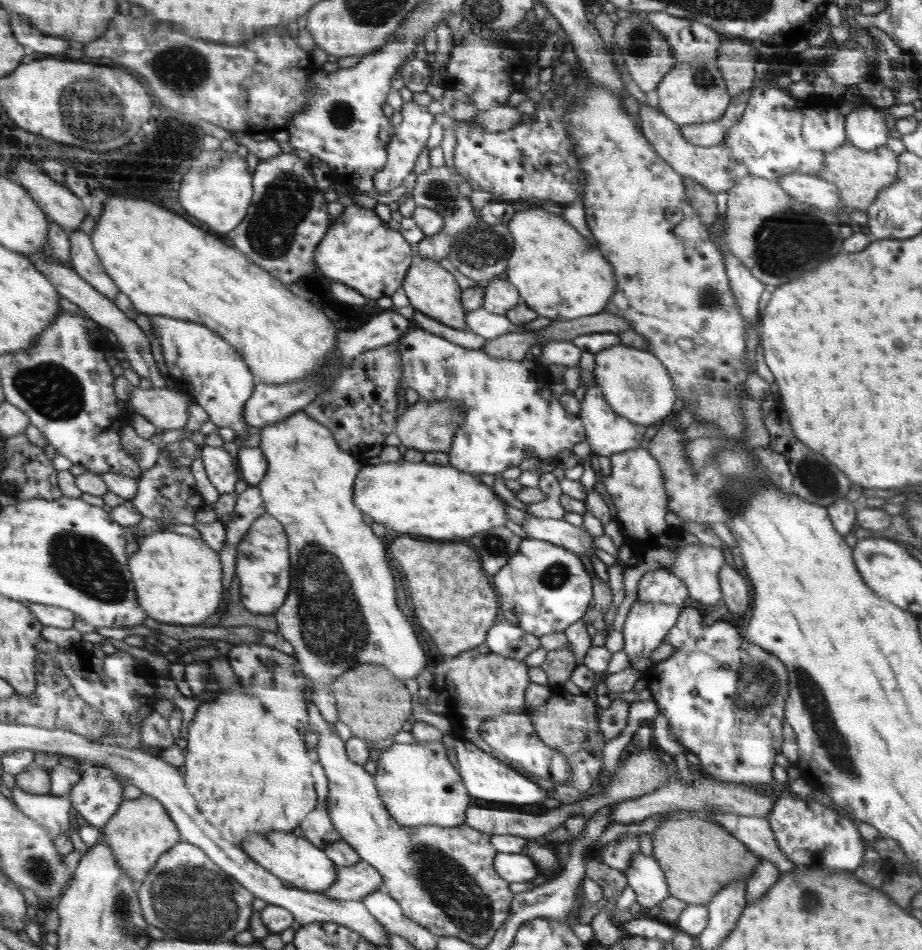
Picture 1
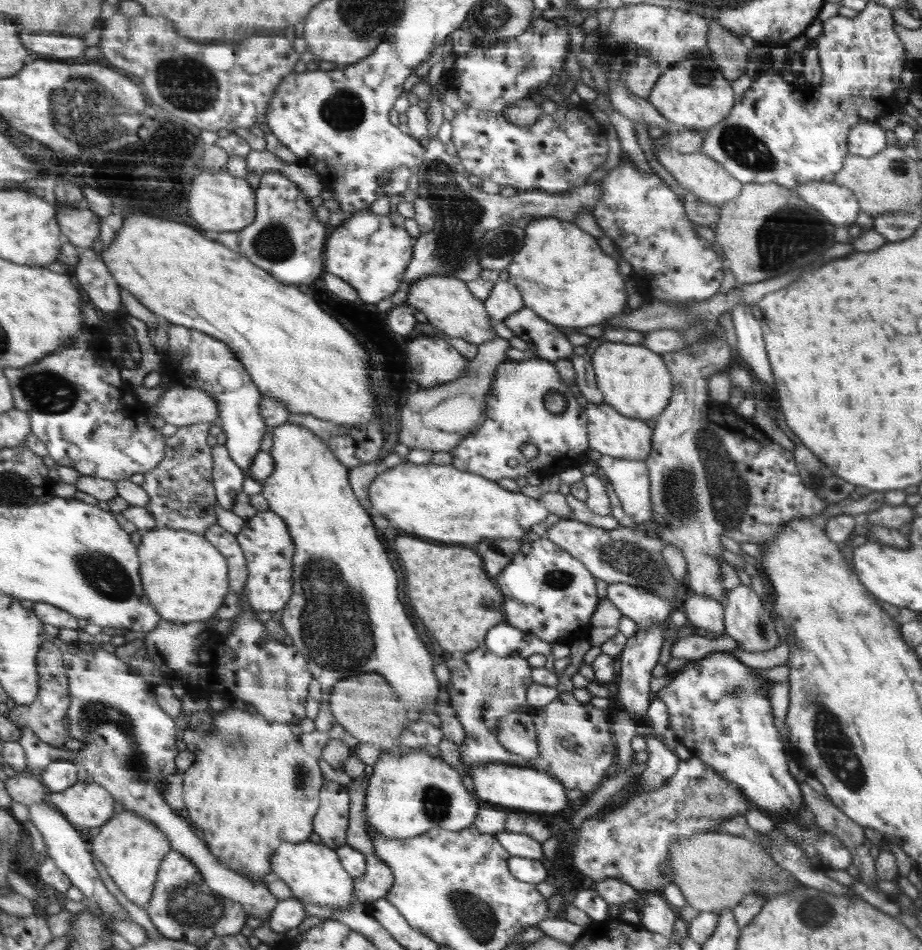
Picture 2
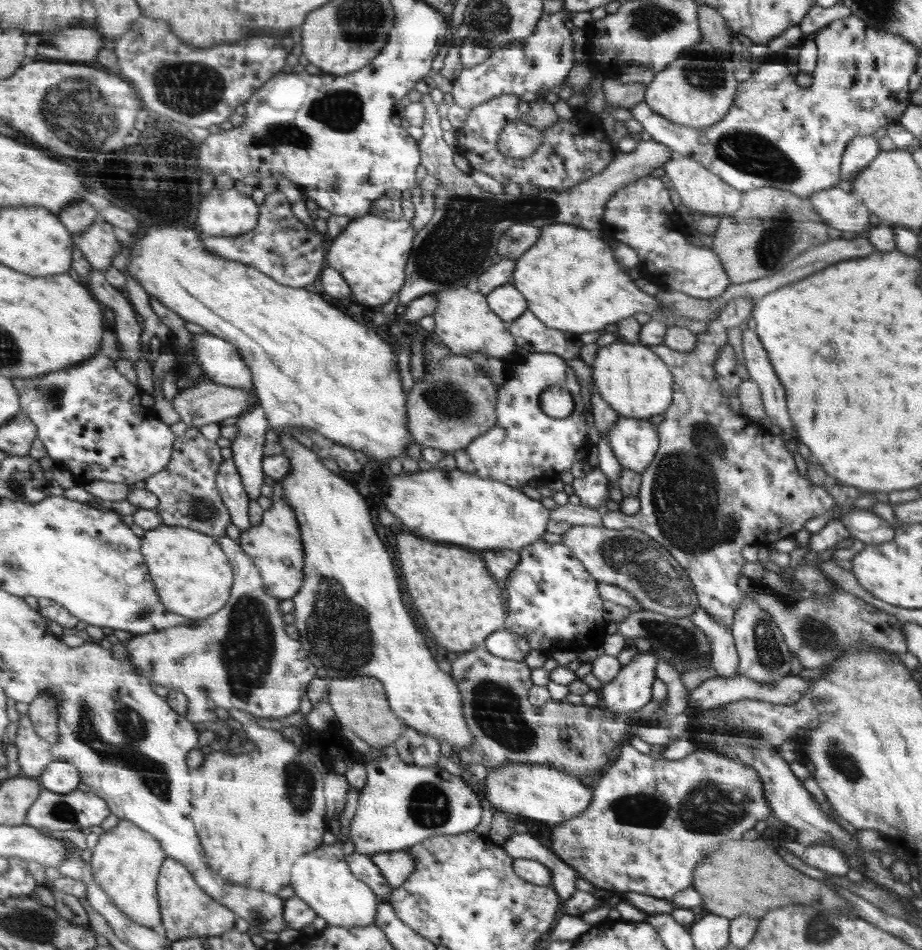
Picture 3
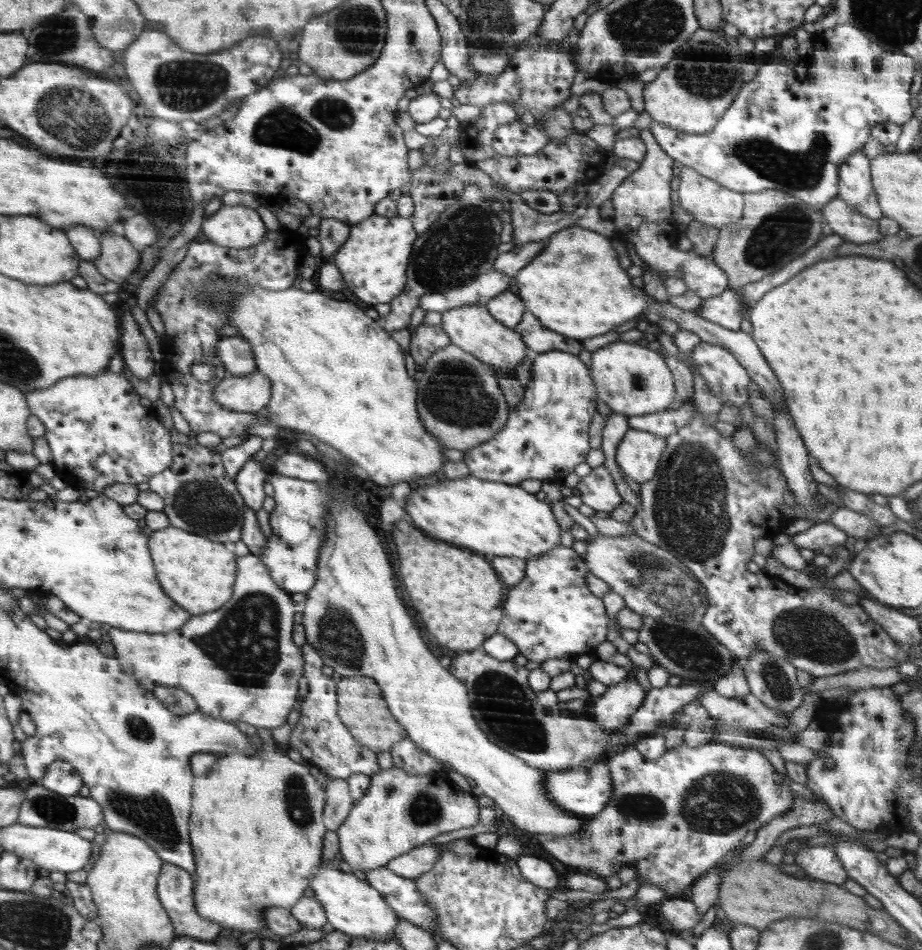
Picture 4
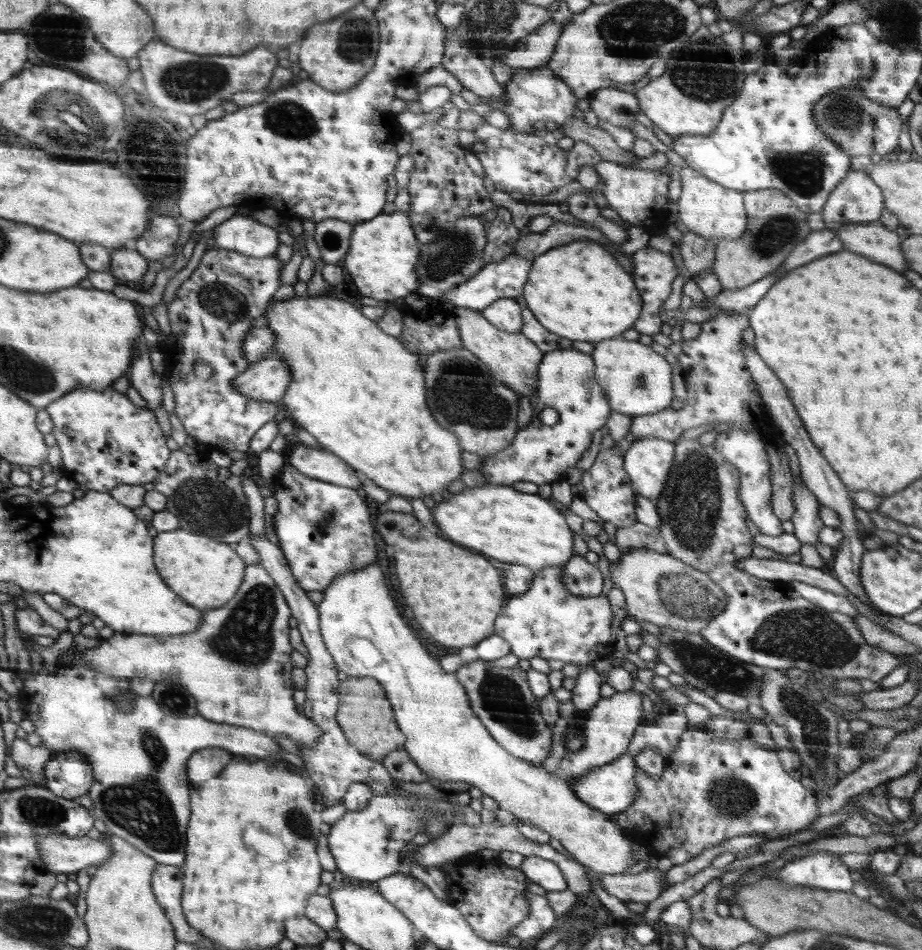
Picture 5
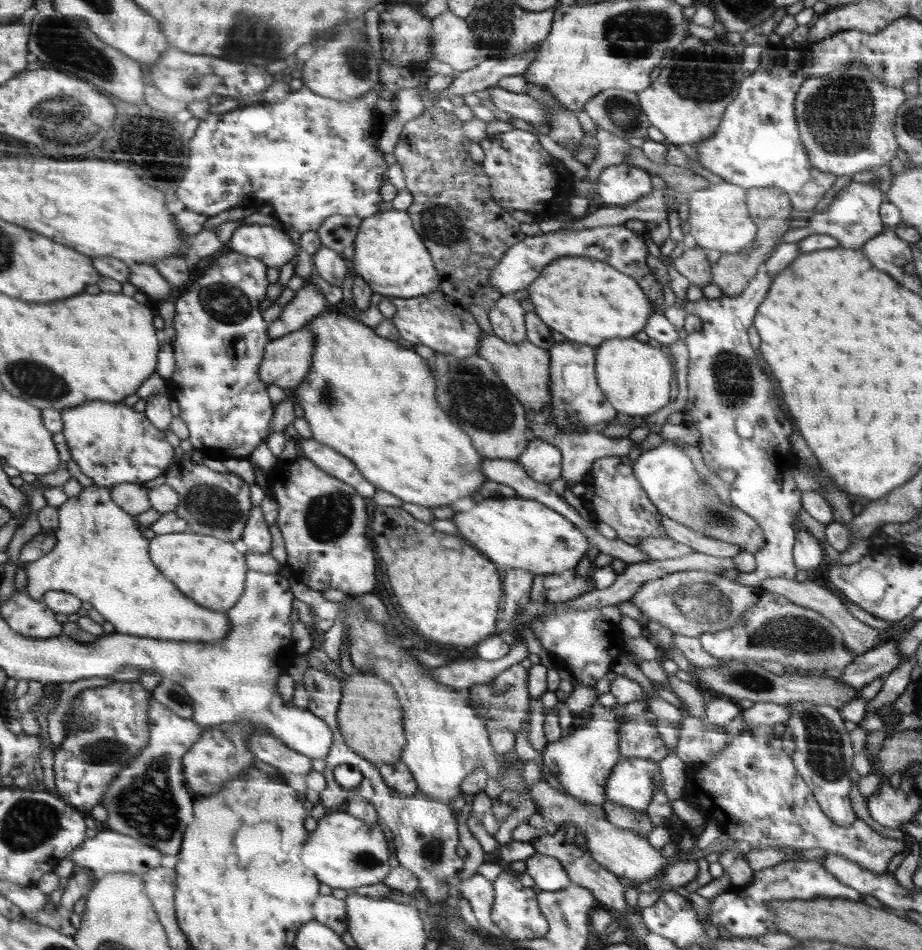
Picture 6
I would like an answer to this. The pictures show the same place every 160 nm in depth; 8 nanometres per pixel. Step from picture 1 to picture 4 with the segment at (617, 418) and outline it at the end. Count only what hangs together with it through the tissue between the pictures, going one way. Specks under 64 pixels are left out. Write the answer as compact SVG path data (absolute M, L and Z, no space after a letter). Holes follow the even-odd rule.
M629 428L618 445L615 459L626 476L642 484L653 479L667 446L665 437Z

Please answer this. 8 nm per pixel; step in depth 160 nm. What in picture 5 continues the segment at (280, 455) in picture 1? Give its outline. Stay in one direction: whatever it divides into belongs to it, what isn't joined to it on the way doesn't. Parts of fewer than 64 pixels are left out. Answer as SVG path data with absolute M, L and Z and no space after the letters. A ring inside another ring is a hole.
M378 561L352 573L339 575L322 593L324 599L316 604L320 614L320 632L337 670L342 670L348 677L371 677L380 682L396 714L397 724L408 737L404 746L406 752L428 772L429 778L438 778L442 782L462 781L480 788L484 795L498 802L499 808L509 810L516 821L526 822L544 830L550 837L556 838L562 848L566 848L579 863L601 876L623 873L636 864L631 840L610 822L610 815L586 804L570 784L558 775L546 771L543 766L533 765L521 757L515 757L490 736L473 711L465 686L457 680L455 674L446 674L440 668L438 660L434 660L426 652L426 648L422 648L420 642L414 638L412 630L406 624L406 618L398 614L396 602L392 600L384 584L384 574L378 566Z

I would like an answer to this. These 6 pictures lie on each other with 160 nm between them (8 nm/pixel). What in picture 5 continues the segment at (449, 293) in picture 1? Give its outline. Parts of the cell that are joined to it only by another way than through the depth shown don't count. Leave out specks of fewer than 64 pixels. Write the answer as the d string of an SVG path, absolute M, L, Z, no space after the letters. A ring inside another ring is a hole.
M455 307L453 312L461 333L463 348L473 352L489 365L492 376L496 380L530 399L539 387L538 371L544 353L534 345L533 341L529 340L529 337L524 336L521 332L506 332L496 328L482 313L476 313L476 311L464 307Z

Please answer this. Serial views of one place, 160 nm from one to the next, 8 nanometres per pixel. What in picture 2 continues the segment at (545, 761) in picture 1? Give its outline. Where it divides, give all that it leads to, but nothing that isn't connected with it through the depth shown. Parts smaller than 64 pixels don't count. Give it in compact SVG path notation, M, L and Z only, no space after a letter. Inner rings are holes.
M513 712L501 719L496 730L498 740L513 753L525 759L536 759L540 748L536 742L536 729L529 713Z

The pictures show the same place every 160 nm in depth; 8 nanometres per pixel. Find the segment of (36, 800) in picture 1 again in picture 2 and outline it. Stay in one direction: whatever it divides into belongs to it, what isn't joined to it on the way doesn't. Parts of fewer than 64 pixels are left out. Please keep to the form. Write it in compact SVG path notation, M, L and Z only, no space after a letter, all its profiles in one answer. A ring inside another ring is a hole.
M47 799L44 802L30 806L30 820L36 825L40 833L43 835L48 848L48 855L52 857L58 868L63 870L71 878L71 881L79 890L91 900L101 905L105 912L109 912L111 916L115 916L117 920L125 920L122 915L124 906L116 900L116 896L108 890L108 886L104 884L96 864L94 864L94 854L92 851L91 840L86 832L78 832L76 826L68 821L65 814L55 806L52 806Z

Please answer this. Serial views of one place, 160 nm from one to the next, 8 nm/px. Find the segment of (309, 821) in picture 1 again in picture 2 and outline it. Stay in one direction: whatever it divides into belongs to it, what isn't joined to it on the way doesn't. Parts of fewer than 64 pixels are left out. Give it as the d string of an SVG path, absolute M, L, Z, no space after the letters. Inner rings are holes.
M326 781L320 801L320 810L313 820L313 832L320 836L322 843L336 850L347 844L348 839L348 788L336 781Z

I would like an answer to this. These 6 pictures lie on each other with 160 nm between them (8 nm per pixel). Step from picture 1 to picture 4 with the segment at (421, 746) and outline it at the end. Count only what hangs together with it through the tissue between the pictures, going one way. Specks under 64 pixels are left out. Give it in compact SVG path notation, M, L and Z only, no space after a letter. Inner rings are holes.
M392 767L381 769L371 777L366 794L353 804L346 821L335 832L343 860L348 862L351 868L366 871L386 867L390 860L396 859L398 855L412 851L439 834L468 828L474 824L478 824L478 802L474 800L474 796L458 790L458 786L448 778L445 771L416 776L404 769Z

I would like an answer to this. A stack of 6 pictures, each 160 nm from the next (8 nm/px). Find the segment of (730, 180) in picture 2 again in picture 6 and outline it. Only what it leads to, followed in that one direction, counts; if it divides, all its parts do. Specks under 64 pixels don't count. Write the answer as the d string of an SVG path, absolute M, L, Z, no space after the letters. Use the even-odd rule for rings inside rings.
M724 181L724 183L717 184L709 183L706 188L688 193L688 195L690 214L688 214L687 221L690 224L690 235L697 246L705 248L709 252L734 254L757 238L757 223L748 210L747 189Z

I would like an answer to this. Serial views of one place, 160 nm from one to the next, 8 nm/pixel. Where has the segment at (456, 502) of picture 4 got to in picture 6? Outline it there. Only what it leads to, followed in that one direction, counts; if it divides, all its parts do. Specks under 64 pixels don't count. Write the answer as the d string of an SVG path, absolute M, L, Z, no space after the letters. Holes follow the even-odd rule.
M486 498L468 512L456 512L454 522L458 532L480 552L486 552L490 560L532 572L535 576L574 571L588 552L588 537L573 521L549 505L530 498Z

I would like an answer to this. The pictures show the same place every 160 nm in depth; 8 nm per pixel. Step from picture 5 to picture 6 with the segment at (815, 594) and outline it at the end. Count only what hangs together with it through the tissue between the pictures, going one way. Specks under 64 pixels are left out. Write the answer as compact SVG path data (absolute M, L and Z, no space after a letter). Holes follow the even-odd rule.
M763 268L758 270L753 280L742 291L741 295L730 297L723 294L717 299L699 299L688 301L687 312L694 313L702 319L702 326L698 332L693 332L684 337L684 345L688 348L688 370L687 370L687 394L686 403L680 406L683 413L683 422L686 426L694 426L700 431L701 450L704 464L712 472L722 469L730 469L737 472L736 480L730 487L730 500L733 506L749 513L760 525L765 533L765 546L754 552L756 557L756 570L751 575L738 575L737 584L741 586L758 587L770 577L784 577L796 582L798 572L797 562L792 562L792 546L794 546L794 516L800 512L800 490L796 488L794 480L778 480L780 472L780 456L786 456L790 451L790 422L780 412L778 402L772 394L772 384L764 376L760 368L759 360L754 360L754 350L750 348L750 340L746 336L748 326L752 324L752 318L756 318L758 307L764 302L764 296L768 294L773 284L773 278Z

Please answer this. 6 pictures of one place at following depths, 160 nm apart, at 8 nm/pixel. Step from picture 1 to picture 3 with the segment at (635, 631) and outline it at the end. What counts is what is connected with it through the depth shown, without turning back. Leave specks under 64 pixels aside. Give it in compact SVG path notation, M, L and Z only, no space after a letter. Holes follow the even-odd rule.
M636 653L632 661L624 665L610 683L604 684L602 702L607 713L621 714L638 711L652 702L652 682L656 656Z

